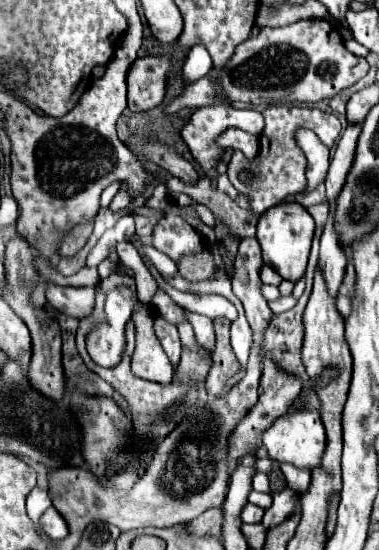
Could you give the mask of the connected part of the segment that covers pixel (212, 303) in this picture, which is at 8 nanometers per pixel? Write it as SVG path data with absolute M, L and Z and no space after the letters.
M154 265L147 266L151 274L156 278L156 282L160 288L164 288L180 306L184 306L186 310L190 312L196 312L196 314L204 314L208 318L218 318L218 316L224 316L228 320L236 320L238 318L238 310L236 306L224 298L224 296L218 296L218 294L208 294L208 296L196 296L196 294L186 294L186 292L178 292L174 288L170 288L160 273L156 270Z

